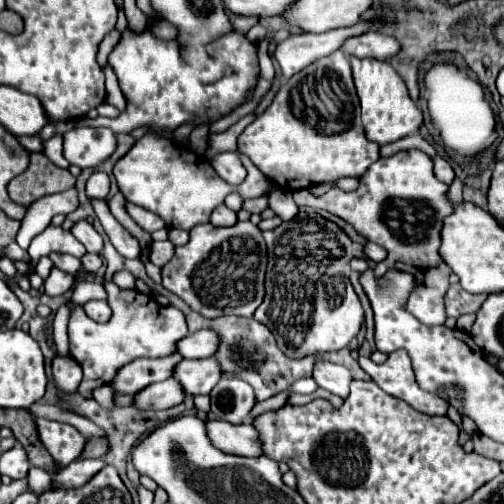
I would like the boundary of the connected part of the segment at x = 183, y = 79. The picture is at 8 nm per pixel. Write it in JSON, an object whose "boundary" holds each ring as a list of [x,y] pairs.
{"boundary":[[[125,31],[121,41],[115,45],[115,49],[109,53],[109,63],[115,69],[115,75],[119,79],[119,87],[127,99],[127,111],[121,113],[115,119],[77,119],[75,127],[99,127],[105,125],[113,133],[129,133],[135,127],[151,125],[153,129],[177,129],[185,121],[217,121],[229,111],[233,111],[237,105],[243,103],[247,89],[251,89],[259,77],[259,65],[257,65],[257,47],[251,45],[241,33],[229,33],[229,37],[223,37],[209,45],[209,53],[215,59],[223,59],[233,73],[219,79],[217,83],[203,85],[199,79],[193,79],[187,63],[179,55],[179,43],[177,41],[161,41],[153,37],[149,31],[133,33]]]}

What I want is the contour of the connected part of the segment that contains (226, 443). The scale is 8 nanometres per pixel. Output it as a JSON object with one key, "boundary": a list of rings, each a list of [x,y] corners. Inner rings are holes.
{"boundary":[[[207,419],[207,435],[209,441],[231,455],[243,455],[243,457],[257,457],[261,455],[261,443],[255,427],[249,423],[241,425],[229,425],[227,421]]]}

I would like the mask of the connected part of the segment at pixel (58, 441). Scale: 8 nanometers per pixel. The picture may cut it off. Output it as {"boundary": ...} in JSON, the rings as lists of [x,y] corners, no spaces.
{"boundary":[[[37,419],[37,429],[43,445],[53,455],[55,463],[61,467],[67,467],[71,461],[75,461],[87,441],[75,427],[67,423]]]}

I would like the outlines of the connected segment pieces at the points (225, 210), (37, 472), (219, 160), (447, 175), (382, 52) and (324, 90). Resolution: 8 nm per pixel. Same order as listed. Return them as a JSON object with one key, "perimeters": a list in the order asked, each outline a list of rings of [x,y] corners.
{"perimeters":[[[[219,205],[217,209],[213,209],[211,213],[211,219],[209,219],[213,225],[223,225],[223,227],[229,227],[229,225],[235,225],[237,223],[237,215],[235,211],[231,211],[229,207],[225,205]]],[[[31,467],[29,469],[29,491],[35,493],[35,495],[41,495],[45,491],[51,489],[51,473],[43,471],[43,469],[37,469],[37,467]]],[[[219,153],[215,159],[211,159],[211,165],[217,171],[217,175],[229,185],[241,185],[247,177],[247,171],[241,165],[237,153]]],[[[435,157],[433,163],[435,163],[435,175],[437,175],[437,179],[441,179],[443,183],[449,185],[455,179],[455,171],[453,171],[451,163],[445,161],[443,157]]],[[[375,31],[351,37],[341,45],[341,51],[347,55],[355,55],[361,59],[373,57],[373,59],[381,59],[381,61],[393,57],[397,53],[397,49],[401,49],[401,47],[393,37],[389,37],[387,33],[375,33]]],[[[335,51],[295,73],[281,85],[263,115],[245,127],[237,147],[269,181],[291,191],[347,175],[361,177],[379,159],[379,145],[365,137],[347,55]]]]}

